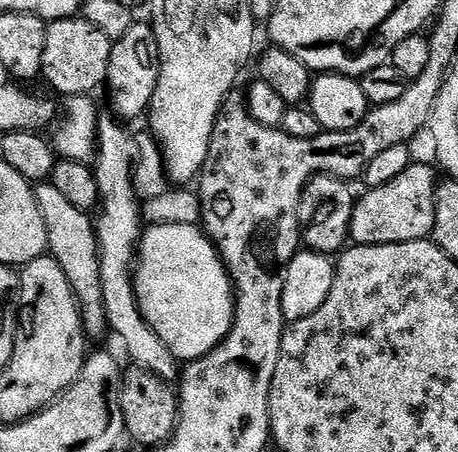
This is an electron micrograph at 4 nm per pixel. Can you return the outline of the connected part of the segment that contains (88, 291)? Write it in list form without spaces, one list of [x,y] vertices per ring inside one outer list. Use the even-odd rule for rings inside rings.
[[[51,182],[38,184],[35,187],[37,209],[45,220],[47,249],[57,265],[65,272],[65,277],[79,302],[83,312],[83,329],[92,340],[108,334],[107,314],[101,293],[101,261],[99,260],[99,242],[95,233],[95,219],[88,212],[77,209],[77,205],[64,197],[58,189],[53,189]]]

